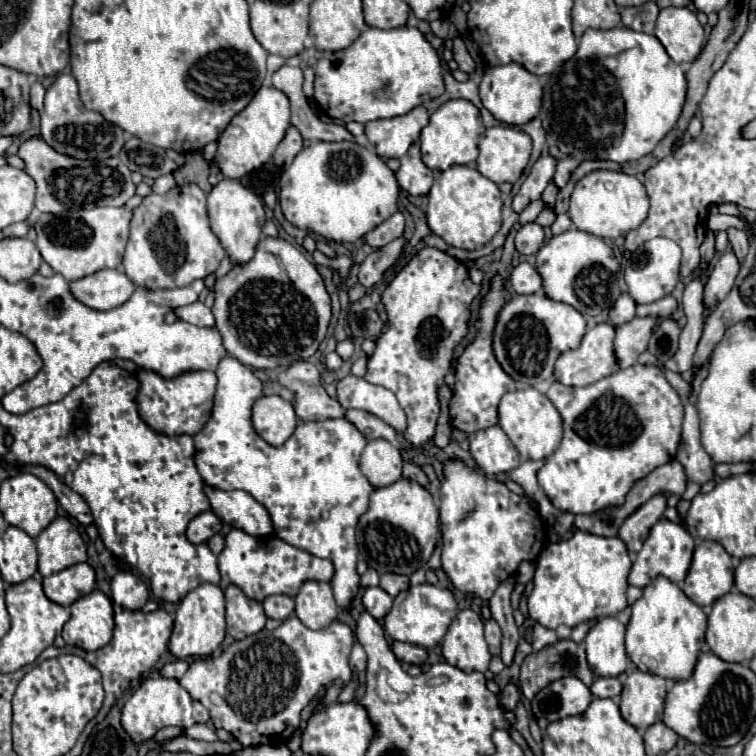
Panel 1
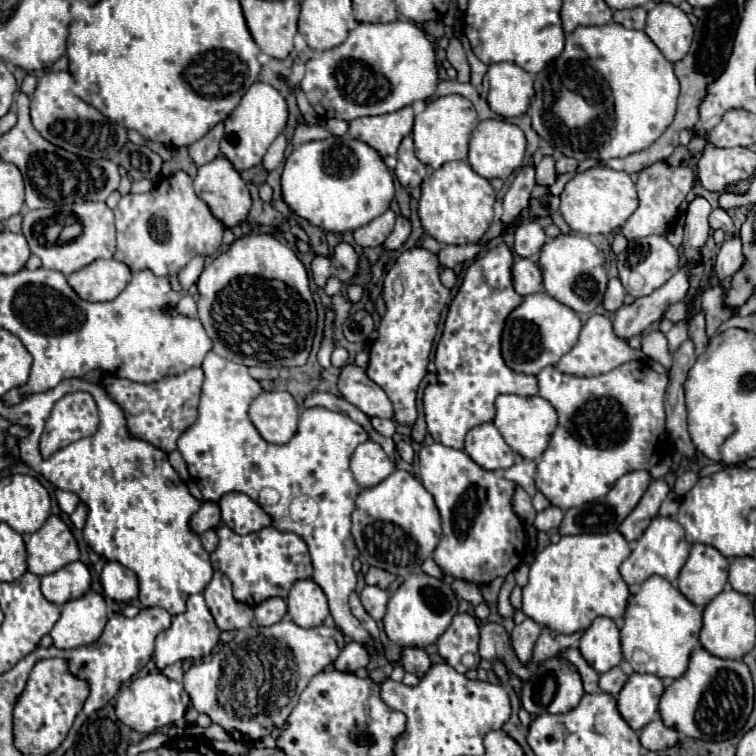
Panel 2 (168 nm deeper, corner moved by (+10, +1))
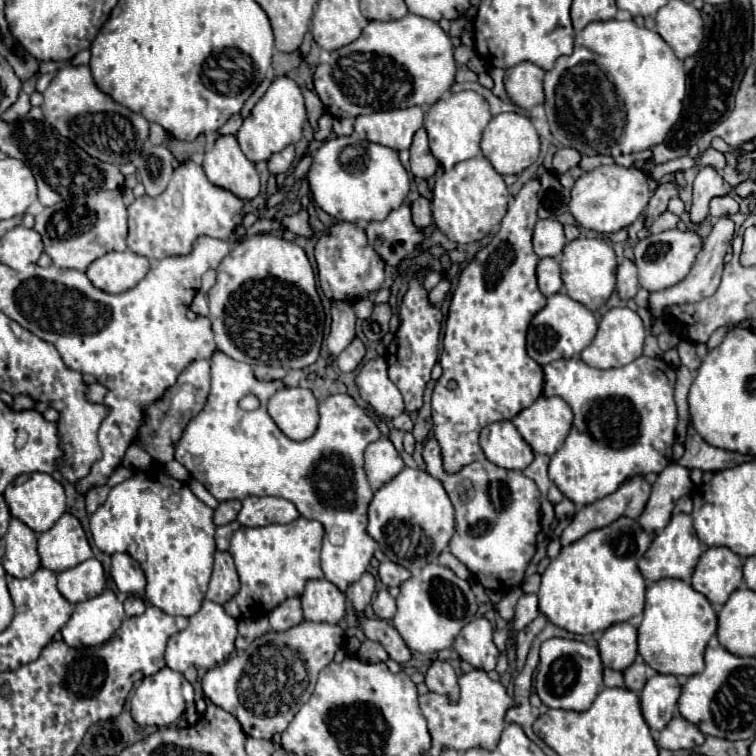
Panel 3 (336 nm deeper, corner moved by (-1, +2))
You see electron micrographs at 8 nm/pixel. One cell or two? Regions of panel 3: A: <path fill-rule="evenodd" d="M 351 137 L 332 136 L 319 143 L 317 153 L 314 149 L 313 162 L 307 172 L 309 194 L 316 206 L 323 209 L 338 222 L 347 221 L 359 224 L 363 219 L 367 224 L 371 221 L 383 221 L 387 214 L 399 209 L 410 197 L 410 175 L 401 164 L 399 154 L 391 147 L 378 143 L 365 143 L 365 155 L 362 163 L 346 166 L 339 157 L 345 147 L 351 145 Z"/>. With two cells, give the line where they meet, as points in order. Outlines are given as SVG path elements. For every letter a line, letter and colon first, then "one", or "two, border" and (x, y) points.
A: one

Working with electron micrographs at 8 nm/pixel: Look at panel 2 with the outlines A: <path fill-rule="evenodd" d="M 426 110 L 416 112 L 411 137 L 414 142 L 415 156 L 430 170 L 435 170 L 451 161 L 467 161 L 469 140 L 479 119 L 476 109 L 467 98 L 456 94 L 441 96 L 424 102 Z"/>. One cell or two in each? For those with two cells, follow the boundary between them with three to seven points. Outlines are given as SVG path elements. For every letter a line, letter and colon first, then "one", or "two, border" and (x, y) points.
A: one

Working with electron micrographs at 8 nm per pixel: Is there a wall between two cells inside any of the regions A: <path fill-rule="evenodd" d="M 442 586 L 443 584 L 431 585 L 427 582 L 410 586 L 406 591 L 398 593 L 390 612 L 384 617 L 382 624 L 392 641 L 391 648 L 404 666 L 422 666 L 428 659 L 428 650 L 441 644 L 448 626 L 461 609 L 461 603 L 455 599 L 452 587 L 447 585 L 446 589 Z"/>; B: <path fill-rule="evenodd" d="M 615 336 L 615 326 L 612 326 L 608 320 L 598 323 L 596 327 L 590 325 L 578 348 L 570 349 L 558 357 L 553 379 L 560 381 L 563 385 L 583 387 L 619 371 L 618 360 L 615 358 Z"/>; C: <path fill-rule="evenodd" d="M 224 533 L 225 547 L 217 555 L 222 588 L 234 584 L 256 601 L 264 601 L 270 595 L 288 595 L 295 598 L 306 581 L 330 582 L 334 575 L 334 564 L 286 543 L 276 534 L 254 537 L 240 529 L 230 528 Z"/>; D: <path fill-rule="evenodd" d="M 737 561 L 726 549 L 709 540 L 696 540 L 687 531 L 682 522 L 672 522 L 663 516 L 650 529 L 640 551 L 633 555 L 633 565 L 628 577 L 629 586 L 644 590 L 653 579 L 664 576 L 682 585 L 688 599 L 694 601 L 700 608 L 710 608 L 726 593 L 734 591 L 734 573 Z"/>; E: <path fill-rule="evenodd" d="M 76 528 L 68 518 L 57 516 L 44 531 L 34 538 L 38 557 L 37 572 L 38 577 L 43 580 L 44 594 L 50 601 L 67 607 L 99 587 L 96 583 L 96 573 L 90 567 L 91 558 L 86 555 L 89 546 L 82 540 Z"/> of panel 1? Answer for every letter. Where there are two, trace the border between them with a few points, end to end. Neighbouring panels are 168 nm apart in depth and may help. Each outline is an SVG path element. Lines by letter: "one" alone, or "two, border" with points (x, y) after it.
A: two, border (392, 641), (400, 640), (417, 644), (427, 650)
B: one
C: one
D: two, border (697, 541), (692, 553), (690, 566), (681, 582), (682, 584)
E: two, border (89, 561), (71, 564), (58, 572), (42, 578)

